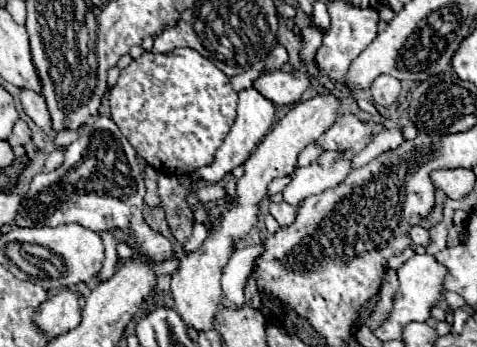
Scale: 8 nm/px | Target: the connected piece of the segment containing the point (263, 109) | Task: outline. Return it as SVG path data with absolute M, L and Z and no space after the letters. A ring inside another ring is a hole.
M253 85L239 91L239 107L237 107L237 119L225 139L225 143L219 147L213 163L209 167L203 167L203 169L197 169L195 173L191 173L193 181L197 179L203 179L203 181L209 181L209 183L217 183L219 179L223 179L225 173L229 173L233 167L239 167L245 163L245 159L251 155L251 151L259 145L259 141L265 137L265 133L271 129L275 121L275 105L263 97Z

